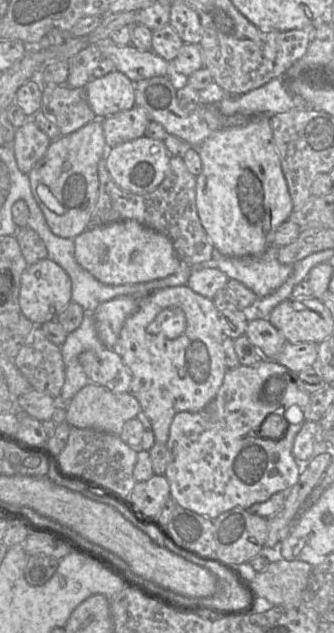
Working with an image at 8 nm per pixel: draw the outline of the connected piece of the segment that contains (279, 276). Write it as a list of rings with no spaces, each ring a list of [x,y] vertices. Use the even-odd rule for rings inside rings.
[[[269,246],[260,256],[242,258],[223,256],[214,248],[213,262],[229,279],[243,283],[258,298],[263,298],[276,291],[293,272],[293,265],[277,260],[279,248]]]

